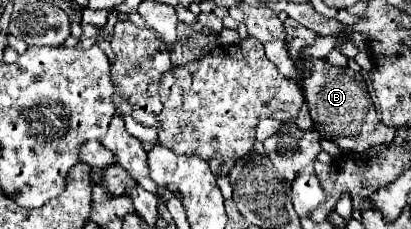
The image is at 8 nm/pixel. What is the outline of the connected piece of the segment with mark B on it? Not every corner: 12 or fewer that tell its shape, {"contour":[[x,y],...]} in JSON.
{"contour":[[285,19],[313,127],[345,153],[389,143],[363,75],[305,55],[317,33]]}

